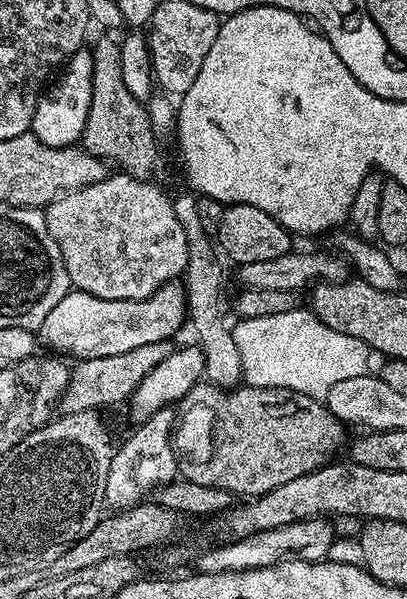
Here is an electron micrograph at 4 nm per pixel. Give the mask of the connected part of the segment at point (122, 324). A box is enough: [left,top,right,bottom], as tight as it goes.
[38,282,188,362]

